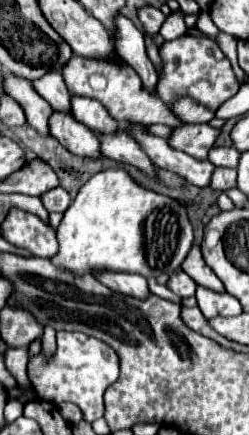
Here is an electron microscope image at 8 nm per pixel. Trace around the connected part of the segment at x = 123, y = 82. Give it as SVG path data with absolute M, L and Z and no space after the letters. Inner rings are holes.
M73 55L71 61L63 67L63 79L65 79L65 85L67 85L71 95L97 99L111 113L111 117L117 119L121 125L125 125L129 121L131 123L143 123L143 125L163 123L169 127L185 125L183 121L179 121L179 117L175 117L171 113L171 109L159 97L153 97L151 93L147 93L143 89L139 75L127 63L97 61L97 59L85 59L85 57Z

